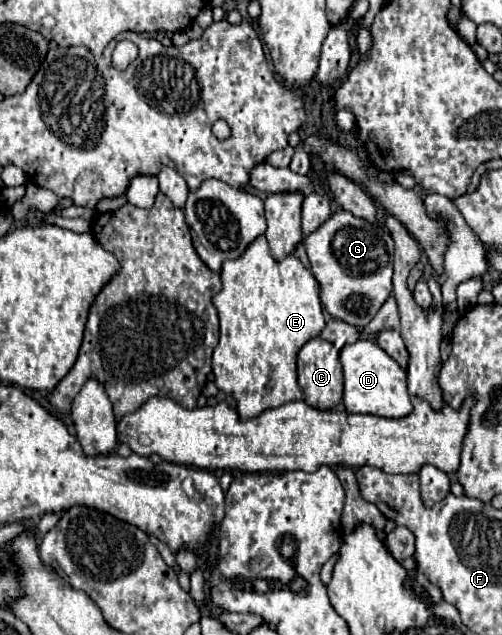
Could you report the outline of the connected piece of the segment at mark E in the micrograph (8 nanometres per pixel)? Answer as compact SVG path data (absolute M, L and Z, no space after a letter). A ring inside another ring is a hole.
M261 235L239 259L223 263L221 281L223 289L213 297L221 321L219 345L213 350L211 359L215 385L237 401L237 413L241 421L257 417L259 413L279 407L287 401L301 401L303 391L297 385L295 365L297 353L307 341L319 337L325 327L325 317L319 301L319 283L315 281L313 273L305 269L295 255L289 255L277 263L269 253L265 235Z

